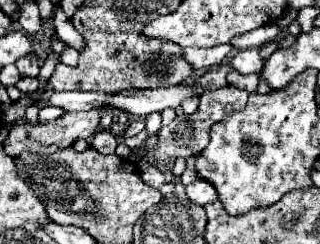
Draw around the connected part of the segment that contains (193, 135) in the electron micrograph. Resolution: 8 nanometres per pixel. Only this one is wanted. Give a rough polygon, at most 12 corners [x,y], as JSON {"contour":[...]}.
{"contour":[[233,85],[199,97],[199,109],[159,131],[157,159],[199,155],[209,129],[243,109]]}

